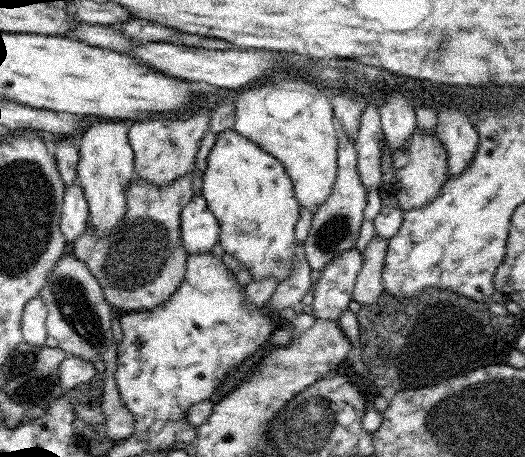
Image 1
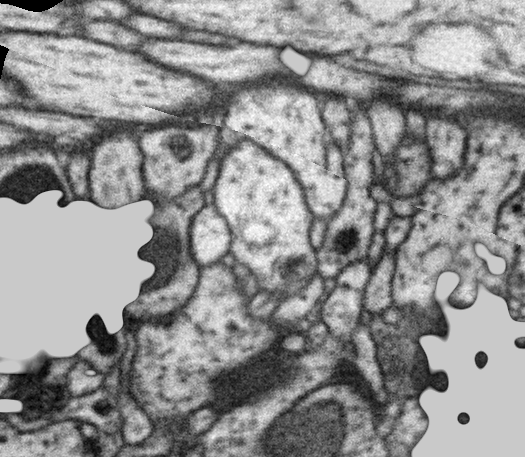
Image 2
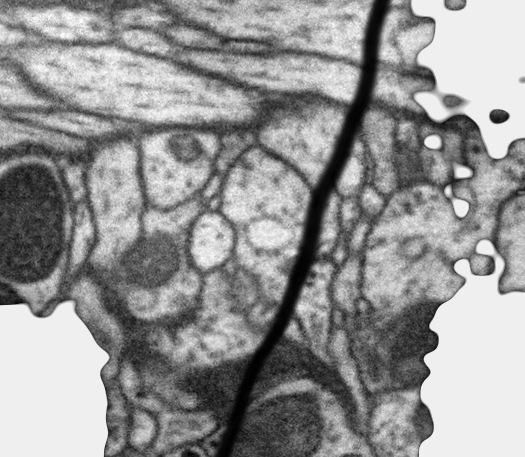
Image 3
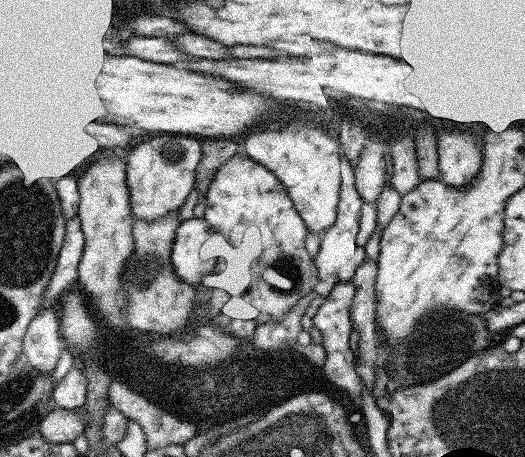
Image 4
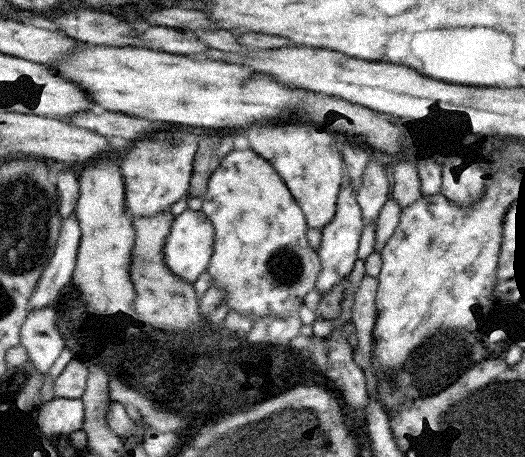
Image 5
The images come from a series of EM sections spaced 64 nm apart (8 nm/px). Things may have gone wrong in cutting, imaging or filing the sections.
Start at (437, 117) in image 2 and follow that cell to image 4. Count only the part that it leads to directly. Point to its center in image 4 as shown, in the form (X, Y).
(460, 162)

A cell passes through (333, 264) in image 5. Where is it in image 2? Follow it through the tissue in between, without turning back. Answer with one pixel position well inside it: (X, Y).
(349, 234)

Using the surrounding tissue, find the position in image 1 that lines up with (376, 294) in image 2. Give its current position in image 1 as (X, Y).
(365, 289)

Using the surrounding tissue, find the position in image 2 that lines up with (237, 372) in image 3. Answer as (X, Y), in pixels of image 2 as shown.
(230, 371)

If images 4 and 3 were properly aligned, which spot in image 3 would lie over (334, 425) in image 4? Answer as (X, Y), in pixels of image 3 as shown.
(322, 411)

